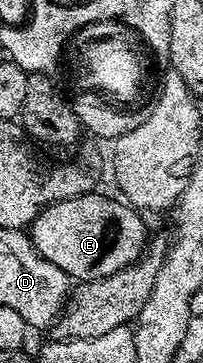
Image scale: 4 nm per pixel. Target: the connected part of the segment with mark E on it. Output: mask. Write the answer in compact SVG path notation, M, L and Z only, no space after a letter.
M90 191L75 198L51 202L28 226L27 233L31 238L37 254L59 267L74 282L94 281L107 275L115 275L115 271L123 271L133 265L147 248L145 237L145 221L140 212L132 205L116 196L104 197L98 191Z

